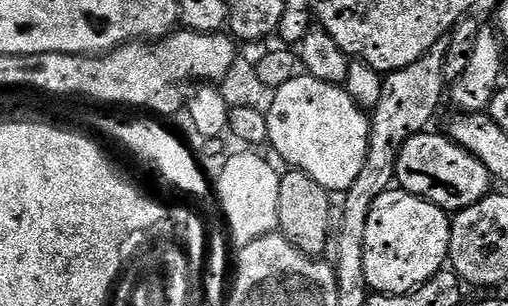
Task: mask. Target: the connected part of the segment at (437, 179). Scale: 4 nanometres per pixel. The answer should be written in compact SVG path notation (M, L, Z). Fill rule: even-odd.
M422 133L411 137L403 145L397 162L396 186L415 197L425 199L436 207L442 207L446 213L456 213L465 207L475 205L484 195L490 194L491 176L489 170L467 149L454 143L448 134L429 135Z

